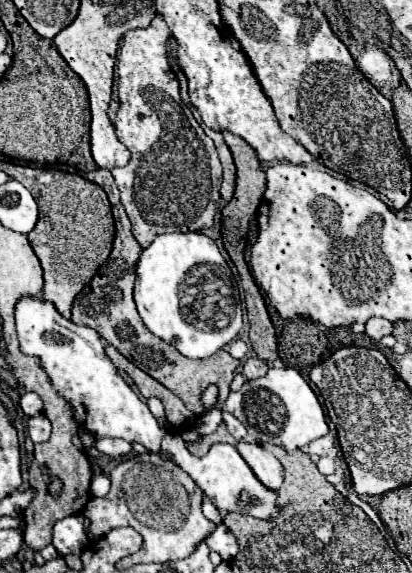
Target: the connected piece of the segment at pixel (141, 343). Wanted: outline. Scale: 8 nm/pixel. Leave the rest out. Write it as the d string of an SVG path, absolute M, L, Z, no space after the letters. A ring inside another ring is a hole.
M110 170L90 172L90 180L94 184L102 186L104 192L108 194L108 200L112 204L114 222L116 222L116 240L114 240L112 254L106 260L106 266L100 268L96 272L96 276L90 280L90 284L84 286L84 290L76 296L70 320L74 324L82 324L82 326L94 328L122 356L126 356L140 370L144 370L148 376L152 376L154 380L164 384L168 390L172 390L186 404L186 408L192 410L194 414L204 414L204 406L202 406L200 398L202 398L202 392L206 390L208 384L216 384L220 388L218 406L222 406L224 398L230 392L230 384L232 384L234 372L236 372L240 362L236 358L232 358L224 350L218 350L212 358L204 358L204 360L184 358L174 346L168 346L168 342L156 338L144 326L142 318L136 312L136 304L132 300L132 288L134 288L134 278L136 278L136 262L138 262L138 258L142 254L142 248L138 248L138 242L132 236L130 220L128 220L128 216L126 216L126 212L124 212L124 208L120 204L118 188L114 184L114 178L112 178Z

